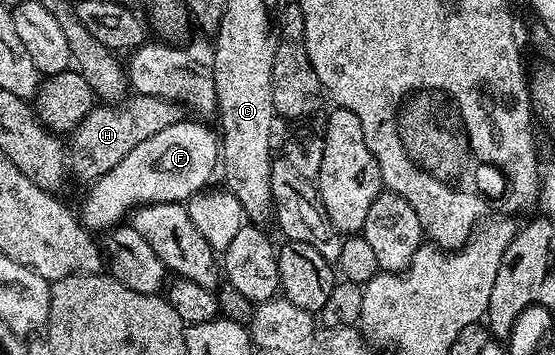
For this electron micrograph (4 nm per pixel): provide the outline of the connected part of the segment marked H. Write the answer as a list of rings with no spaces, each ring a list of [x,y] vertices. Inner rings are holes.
[[[131,95],[118,105],[96,104],[70,134],[70,172],[76,173],[86,183],[94,183],[98,177],[104,177],[106,173],[113,171],[113,167],[121,163],[121,159],[129,155],[129,151],[133,151],[133,147],[145,143],[145,139],[152,135],[157,135],[157,131],[173,127],[173,123],[184,120],[184,117],[184,110],[176,102],[149,95]]]

